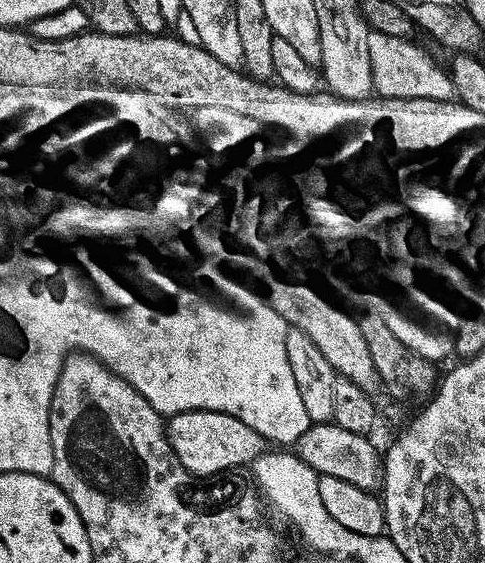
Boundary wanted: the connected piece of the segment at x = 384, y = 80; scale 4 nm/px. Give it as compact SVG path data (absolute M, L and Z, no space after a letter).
M371 31L368 37L368 57L372 61L374 89L379 96L387 99L407 99L408 97L428 97L436 101L454 99L454 86L449 74L434 64L434 59L426 51L421 51L410 39L388 37L379 31Z

